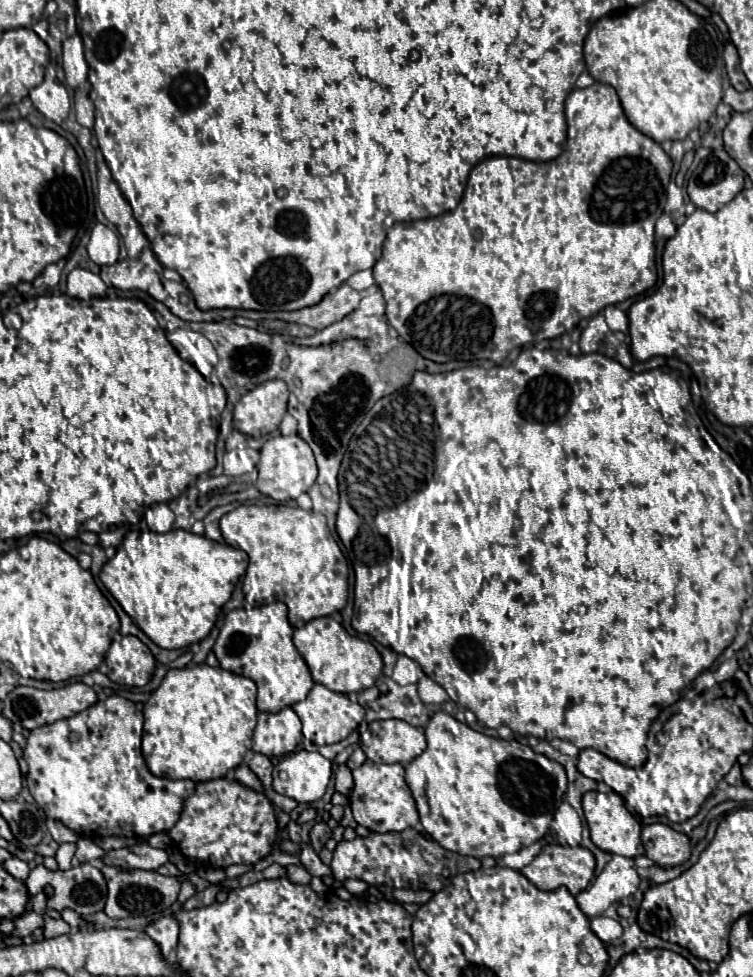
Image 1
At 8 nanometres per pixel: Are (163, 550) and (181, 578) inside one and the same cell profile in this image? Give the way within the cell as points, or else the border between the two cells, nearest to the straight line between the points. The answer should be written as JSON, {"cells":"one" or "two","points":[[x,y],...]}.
{"cells":"one","points":[[174,564]]}

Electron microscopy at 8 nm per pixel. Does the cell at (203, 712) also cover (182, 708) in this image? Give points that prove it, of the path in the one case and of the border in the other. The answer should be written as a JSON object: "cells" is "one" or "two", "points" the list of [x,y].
{"cells":"one","points":[[179,705]]}

